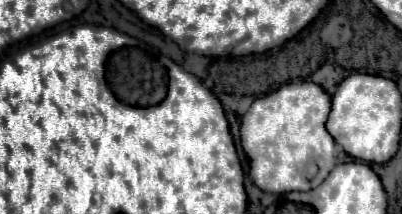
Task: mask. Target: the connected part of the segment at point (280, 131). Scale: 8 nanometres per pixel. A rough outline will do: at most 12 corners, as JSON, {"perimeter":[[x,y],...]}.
{"perimeter":[[317,83],[255,99],[241,145],[267,193],[309,191],[335,167]]}

